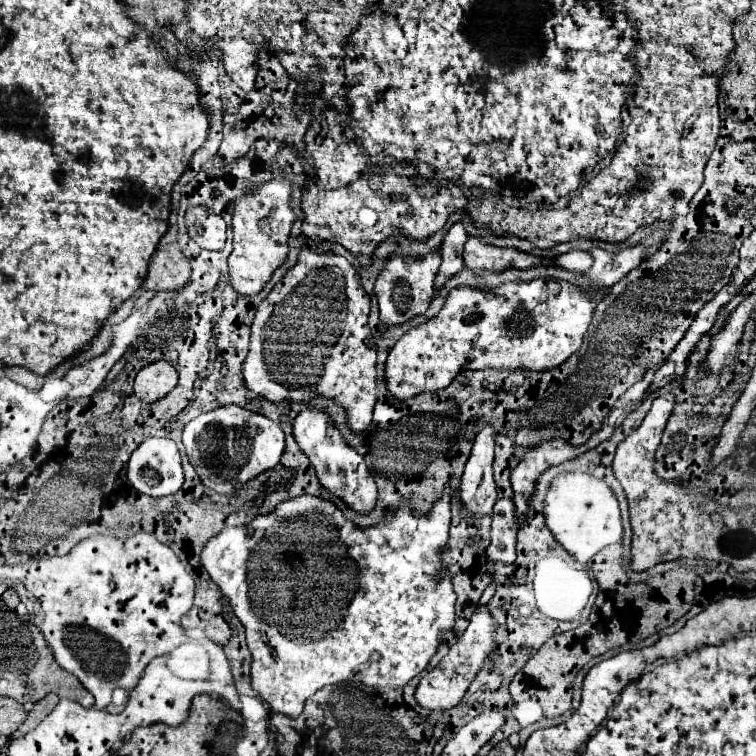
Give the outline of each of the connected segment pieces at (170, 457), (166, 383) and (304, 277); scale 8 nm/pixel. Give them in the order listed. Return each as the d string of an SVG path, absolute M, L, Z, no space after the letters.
M154 437L146 439L130 457L128 461L128 481L132 483L134 489L138 489L144 495L150 497L166 497L182 489L184 485L184 471L182 471L182 461L180 461L180 451L176 443L168 437Z
M156 361L140 369L134 379L134 393L142 401L158 401L168 395L178 383L178 371L168 361Z
M302 249L294 267L286 271L280 283L258 305L252 323L250 353L244 359L244 381L254 393L278 403L278 401L312 401L316 395L336 399L348 413L348 425L362 433L370 421L376 405L376 345L372 343L372 331L368 325L370 297L360 287L360 275L356 267L344 257L326 251L316 253Z

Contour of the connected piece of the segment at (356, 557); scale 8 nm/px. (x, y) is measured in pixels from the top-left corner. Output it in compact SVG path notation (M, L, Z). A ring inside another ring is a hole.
M446 485L444 493L432 503L430 511L424 515L416 515L410 509L410 499L404 499L398 509L386 511L384 521L372 527L358 527L348 517L344 517L342 509L338 509L332 501L304 493L302 497L292 497L292 499L282 501L278 509L262 517L256 517L250 525L222 529L218 535L214 535L206 543L200 555L200 563L208 571L210 579L220 587L232 611L236 613L236 617L246 629L246 641L252 653L252 687L258 691L262 701L266 701L272 707L274 713L296 719L302 713L304 701L308 697L312 697L324 685L334 685L342 681L360 681L372 689L384 689L384 687L402 689L412 677L416 677L428 665L430 657L436 653L436 647L442 641L442 633L452 631L454 627L456 593L452 587L452 577L450 573L440 577L442 549L448 545L448 531L450 531L450 501L452 501L450 493L452 489L450 485Z

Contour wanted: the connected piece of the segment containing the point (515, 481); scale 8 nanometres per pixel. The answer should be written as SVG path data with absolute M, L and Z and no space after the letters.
M606 419L606 423L602 425L602 429L600 429L598 433L594 433L586 445L576 447L576 445L570 445L568 441L562 441L562 437L552 437L552 439L546 439L546 441L542 441L542 443L538 443L538 445L526 449L522 461L520 461L520 463L512 469L512 473L510 473L510 483L512 483L512 489L514 489L514 497L512 497L512 499L514 499L514 509L516 509L518 523L522 525L524 515L526 515L526 507L528 507L528 499L530 499L530 495L532 495L532 491L534 491L534 483L536 483L538 475L540 475L546 467L550 467L550 465L558 465L558 463L564 463L564 461L568 461L568 459L574 459L574 457L582 455L582 453L588 451L588 449L594 449L598 443L606 441L606 439L612 435L614 429L616 429L616 425L614 425L612 421Z

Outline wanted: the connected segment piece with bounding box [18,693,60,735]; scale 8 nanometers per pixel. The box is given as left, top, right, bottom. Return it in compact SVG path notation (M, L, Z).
M48 693L44 699L40 699L40 701L36 701L34 705L32 705L32 709L28 711L28 717L26 717L26 721L22 723L22 727L18 729L18 735L22 735L22 733L26 733L26 731L30 731L30 729L34 729L34 725L38 725L56 705L58 705L58 701L60 701L60 697L56 695L56 693Z

